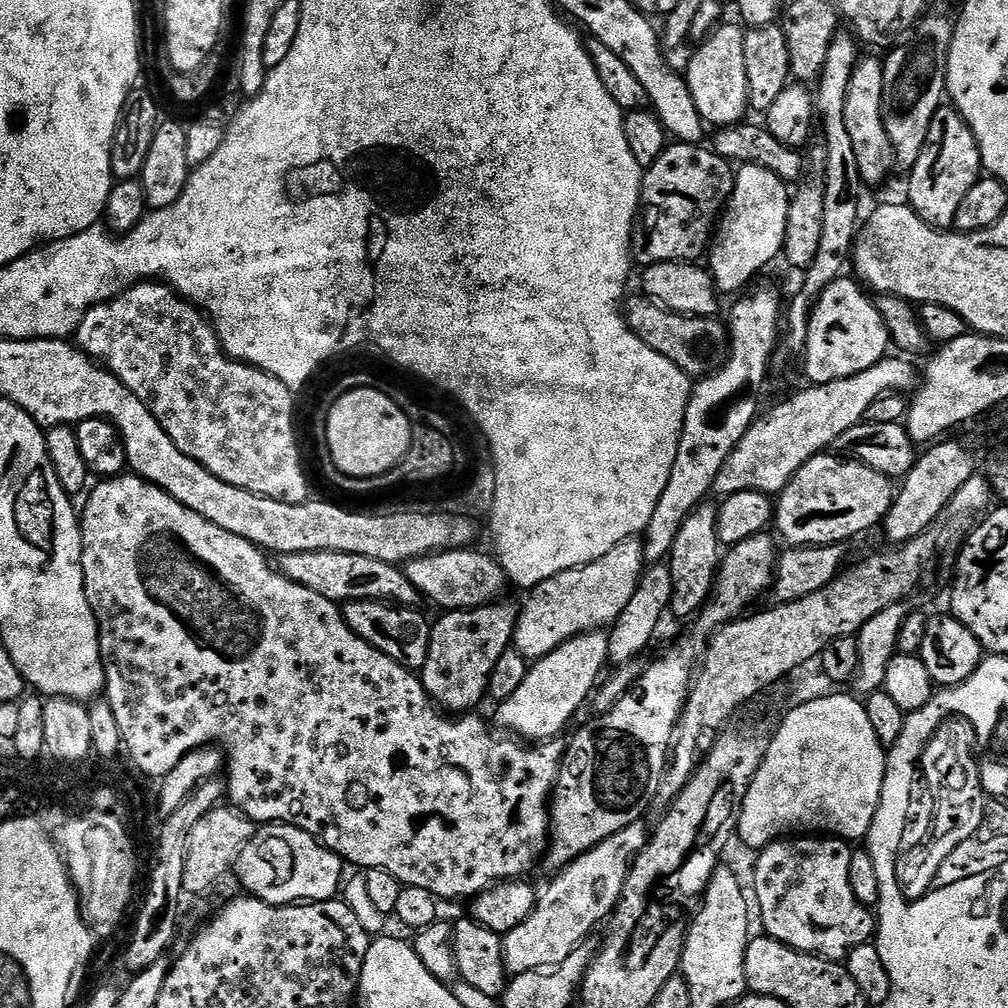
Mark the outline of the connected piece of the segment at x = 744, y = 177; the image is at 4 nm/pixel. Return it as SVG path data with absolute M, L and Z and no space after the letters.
M757 164L743 165L736 172L736 185L706 256L712 280L721 293L746 287L775 256L777 259L783 253L789 199L789 185L780 180L778 174Z

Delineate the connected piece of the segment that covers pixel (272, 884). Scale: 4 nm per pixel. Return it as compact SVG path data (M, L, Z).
M266 824L240 851L234 865L234 876L240 879L244 887L241 889L247 895L257 896L262 902L298 904L333 899L341 891L344 868L345 861L306 834L306 830L298 830L289 824Z

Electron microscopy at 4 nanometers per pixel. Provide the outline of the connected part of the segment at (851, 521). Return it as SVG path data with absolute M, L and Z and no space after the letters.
M821 454L810 458L794 474L790 481L778 494L775 501L774 528L780 531L779 539L788 546L807 546L810 544L844 544L863 532L883 521L884 515L890 510L894 499L894 484L889 477L883 476L878 470L861 464L858 460L841 458L836 454Z

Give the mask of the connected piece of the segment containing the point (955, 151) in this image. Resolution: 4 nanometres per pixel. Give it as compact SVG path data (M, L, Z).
M941 106L936 111L922 154L918 154L918 162L914 162L907 176L907 203L930 227L937 230L951 229L962 198L966 198L970 186L982 179L980 147L958 109Z

